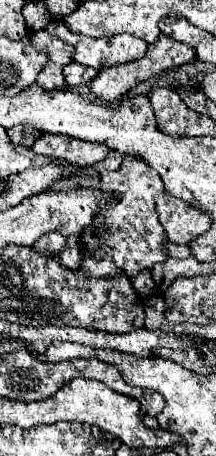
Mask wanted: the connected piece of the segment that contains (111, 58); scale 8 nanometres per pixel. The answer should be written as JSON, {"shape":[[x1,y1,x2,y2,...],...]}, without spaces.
{"shape":[[51,20,45,26,45,30,75,48,73,52,75,62,91,66,95,70,113,64,123,64,129,60,139,60,147,50,147,42,135,36,117,34,107,38,91,38,91,36,71,32,63,20]]}

